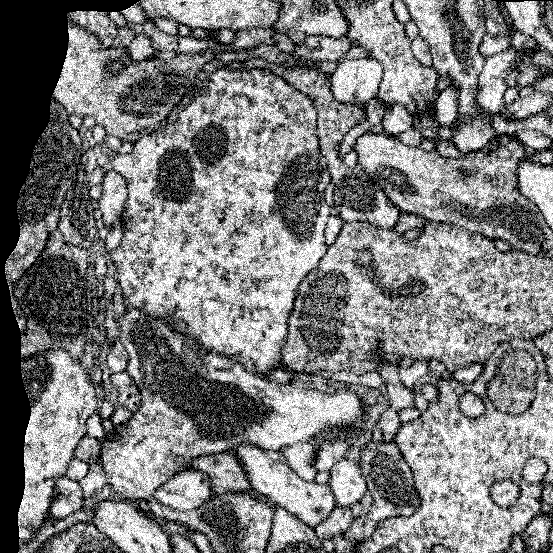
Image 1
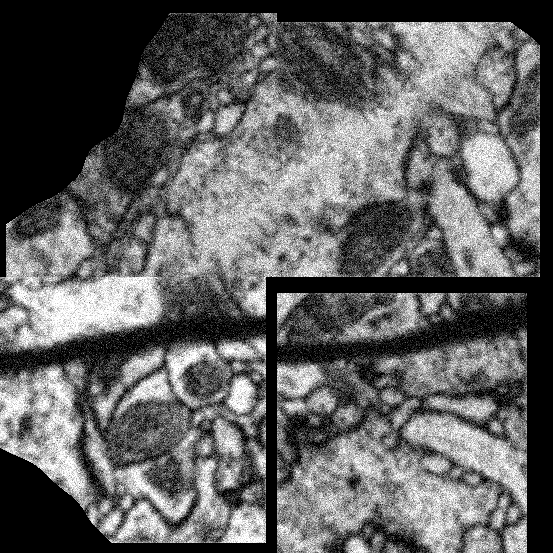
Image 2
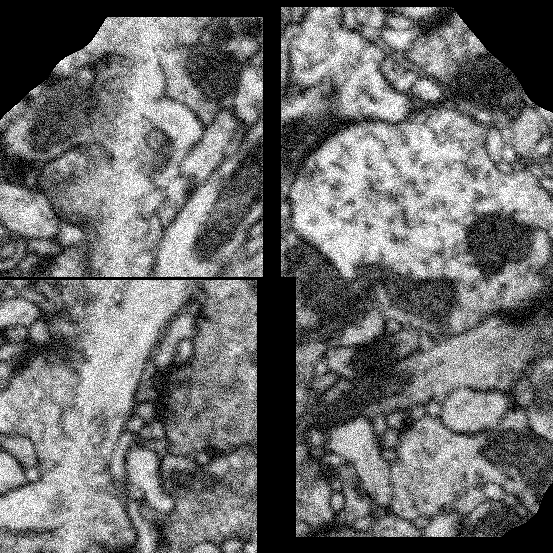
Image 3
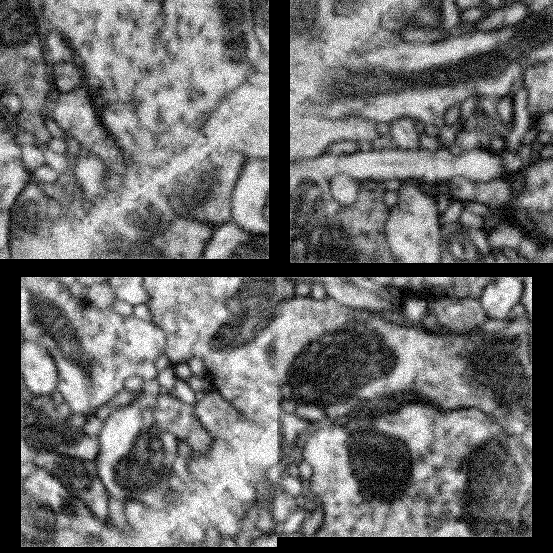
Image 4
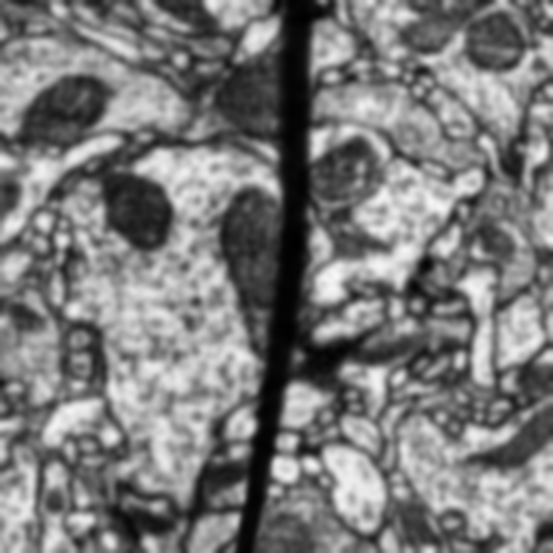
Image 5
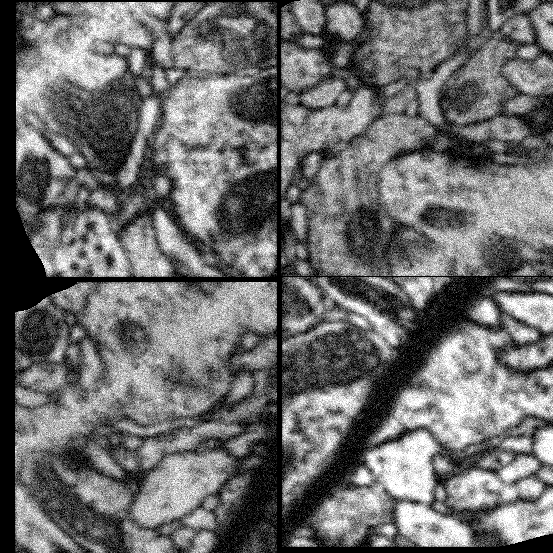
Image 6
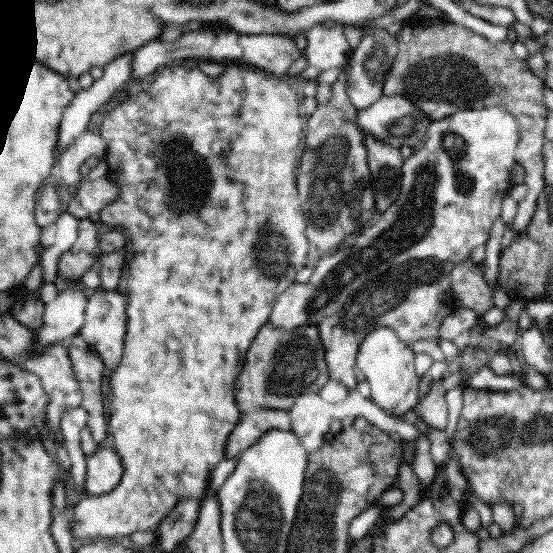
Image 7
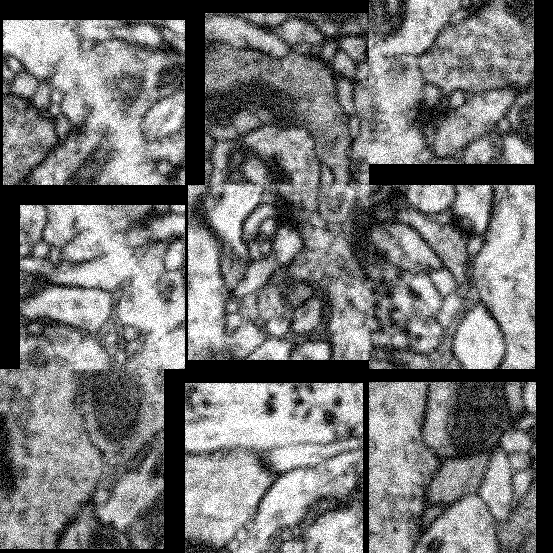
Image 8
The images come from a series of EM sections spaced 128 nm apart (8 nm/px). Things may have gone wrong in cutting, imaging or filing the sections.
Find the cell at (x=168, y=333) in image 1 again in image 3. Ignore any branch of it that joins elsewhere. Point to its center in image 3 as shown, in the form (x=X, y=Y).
(x=334, y=78)

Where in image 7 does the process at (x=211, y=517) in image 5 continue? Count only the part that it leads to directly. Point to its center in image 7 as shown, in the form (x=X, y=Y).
(x=253, y=425)

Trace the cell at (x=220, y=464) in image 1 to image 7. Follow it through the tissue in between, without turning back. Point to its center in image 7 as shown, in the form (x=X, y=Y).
(x=413, y=298)

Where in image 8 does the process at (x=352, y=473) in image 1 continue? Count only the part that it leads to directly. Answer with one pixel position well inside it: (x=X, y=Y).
(x=515, y=443)

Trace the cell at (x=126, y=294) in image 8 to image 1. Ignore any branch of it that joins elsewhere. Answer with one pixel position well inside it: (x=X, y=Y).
(x=358, y=81)

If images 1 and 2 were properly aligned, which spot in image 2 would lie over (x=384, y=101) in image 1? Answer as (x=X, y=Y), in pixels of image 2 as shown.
(x=511, y=202)

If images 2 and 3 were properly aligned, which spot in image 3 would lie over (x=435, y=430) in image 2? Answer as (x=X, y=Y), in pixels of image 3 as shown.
(x=117, y=375)

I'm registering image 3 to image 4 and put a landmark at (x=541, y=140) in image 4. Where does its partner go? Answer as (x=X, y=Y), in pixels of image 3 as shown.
(x=16, y=368)

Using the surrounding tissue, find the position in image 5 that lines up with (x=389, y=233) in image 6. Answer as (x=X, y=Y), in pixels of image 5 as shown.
(x=367, y=160)

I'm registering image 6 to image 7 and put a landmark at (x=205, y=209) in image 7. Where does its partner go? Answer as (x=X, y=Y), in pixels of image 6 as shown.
(x=316, y=431)

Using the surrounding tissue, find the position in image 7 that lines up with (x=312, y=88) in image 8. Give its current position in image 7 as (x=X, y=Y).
(x=513, y=81)

